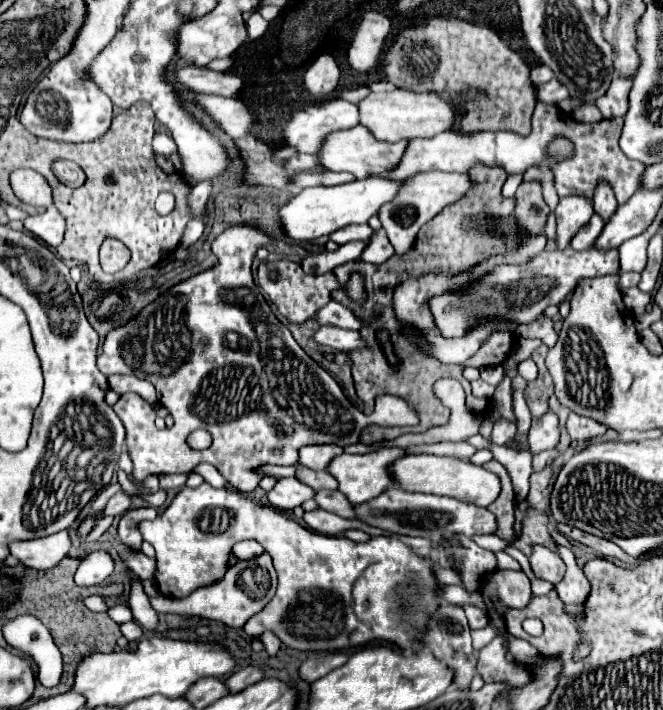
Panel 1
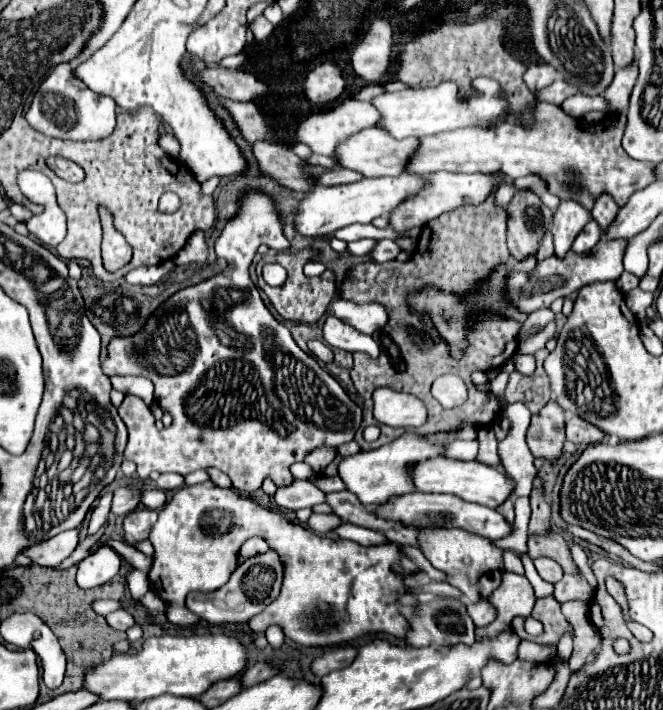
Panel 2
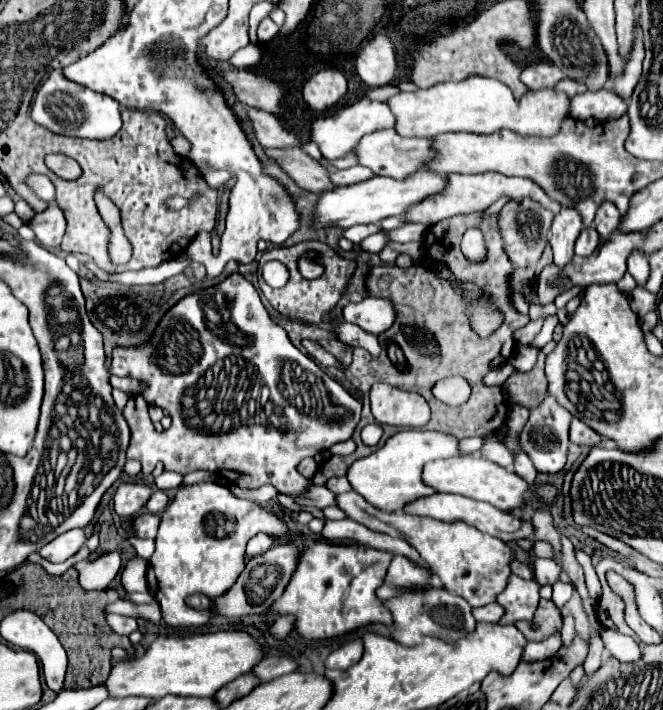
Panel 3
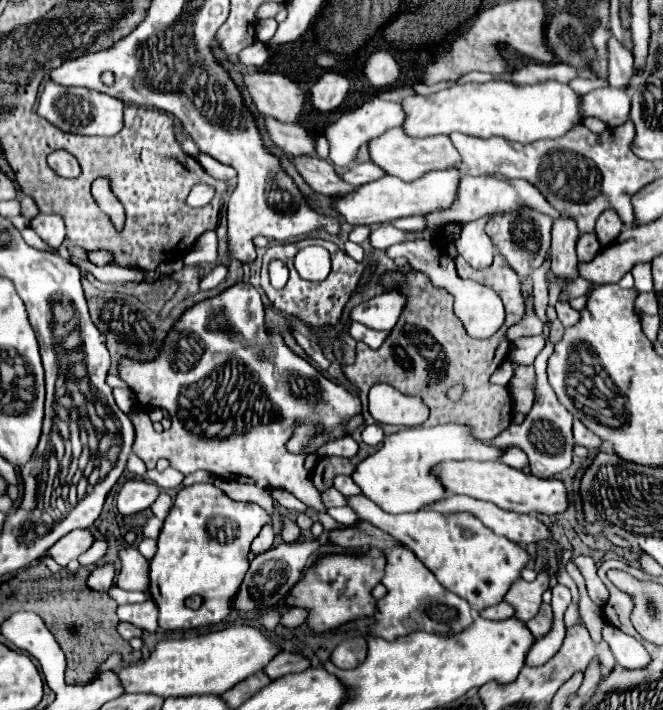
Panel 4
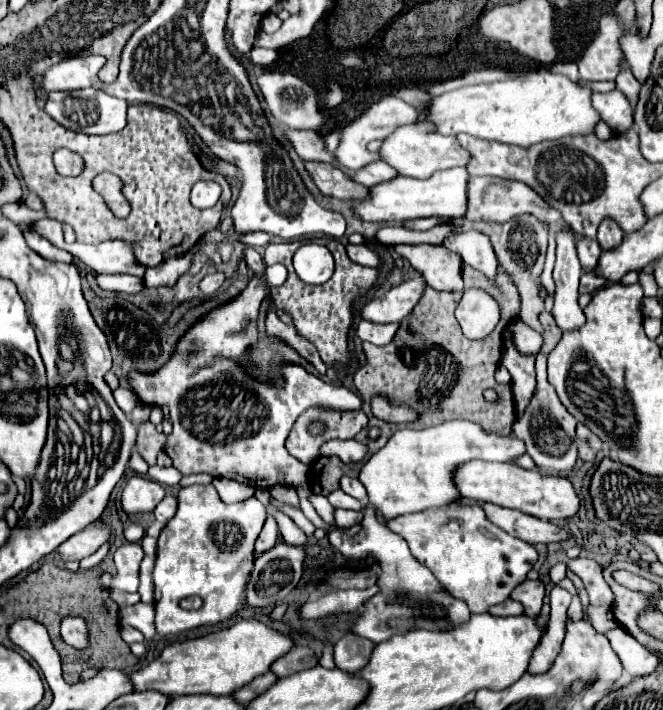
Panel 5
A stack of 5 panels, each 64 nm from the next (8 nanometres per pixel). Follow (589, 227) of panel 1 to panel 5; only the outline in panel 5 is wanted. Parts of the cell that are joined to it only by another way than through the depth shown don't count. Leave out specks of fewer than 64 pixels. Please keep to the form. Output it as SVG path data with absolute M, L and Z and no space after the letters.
M580 238L578 240L578 258L580 258L584 272L594 270L594 266L598 264L600 252L602 252L602 248L600 248L598 240L592 240L592 238Z

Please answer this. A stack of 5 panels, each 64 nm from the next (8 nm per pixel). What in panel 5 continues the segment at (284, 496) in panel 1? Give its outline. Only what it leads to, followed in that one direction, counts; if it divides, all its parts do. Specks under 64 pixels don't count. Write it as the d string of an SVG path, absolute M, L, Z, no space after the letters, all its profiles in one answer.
M334 490L328 494L328 502L334 506L334 508L350 508L350 510L362 510L362 502L344 494L342 490Z

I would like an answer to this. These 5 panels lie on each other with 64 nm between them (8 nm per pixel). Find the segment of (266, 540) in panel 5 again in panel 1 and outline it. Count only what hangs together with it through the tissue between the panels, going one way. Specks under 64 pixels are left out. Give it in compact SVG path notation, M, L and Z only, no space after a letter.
M244 540L232 546L232 556L238 560L248 560L252 556L260 556L264 550L260 548L260 544L256 544L254 540Z

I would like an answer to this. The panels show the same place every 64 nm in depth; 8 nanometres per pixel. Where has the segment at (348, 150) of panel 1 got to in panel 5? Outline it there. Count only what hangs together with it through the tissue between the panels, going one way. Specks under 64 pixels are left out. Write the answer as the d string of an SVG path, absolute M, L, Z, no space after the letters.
M424 124L400 126L396 132L392 132L388 138L382 140L378 154L380 154L380 160L392 166L400 176L410 176L410 178L428 178L432 172L448 170L454 166L466 166L468 162L468 152L460 148L454 136L432 134Z

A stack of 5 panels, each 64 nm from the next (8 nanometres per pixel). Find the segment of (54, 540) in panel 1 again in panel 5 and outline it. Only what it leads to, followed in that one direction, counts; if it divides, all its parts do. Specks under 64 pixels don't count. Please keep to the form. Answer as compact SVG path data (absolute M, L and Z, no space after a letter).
M94 524L94 526L88 526L84 530L76 532L70 540L62 542L58 546L58 554L64 562L80 560L84 556L90 556L104 542L108 542L108 538L110 538L110 528Z

